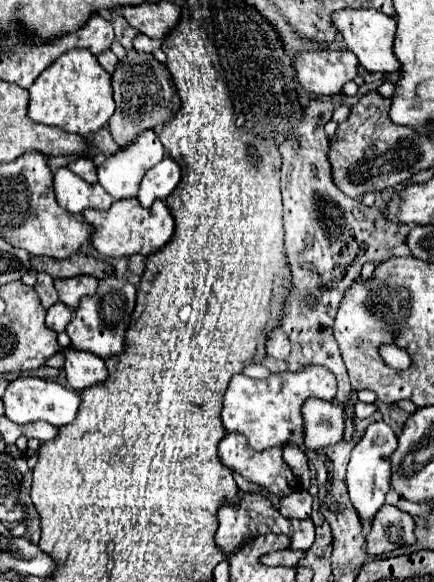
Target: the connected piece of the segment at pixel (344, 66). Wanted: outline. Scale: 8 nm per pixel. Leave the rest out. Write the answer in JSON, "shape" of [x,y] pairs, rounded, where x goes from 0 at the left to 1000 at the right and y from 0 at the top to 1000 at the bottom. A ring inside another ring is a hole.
{"shape":[[[802,86],[700,89],[682,100],[682,127],[705,155],[733,165],[770,165],[825,127],[825,103]]]}

